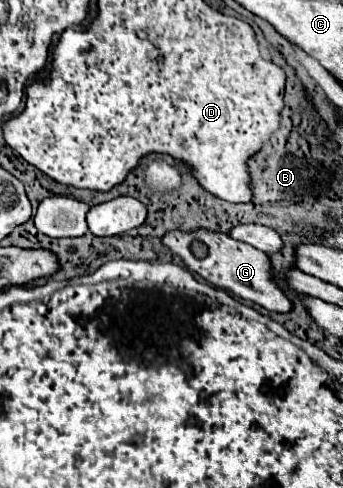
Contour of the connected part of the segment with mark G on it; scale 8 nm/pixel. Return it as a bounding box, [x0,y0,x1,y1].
[163,230,291,314]

